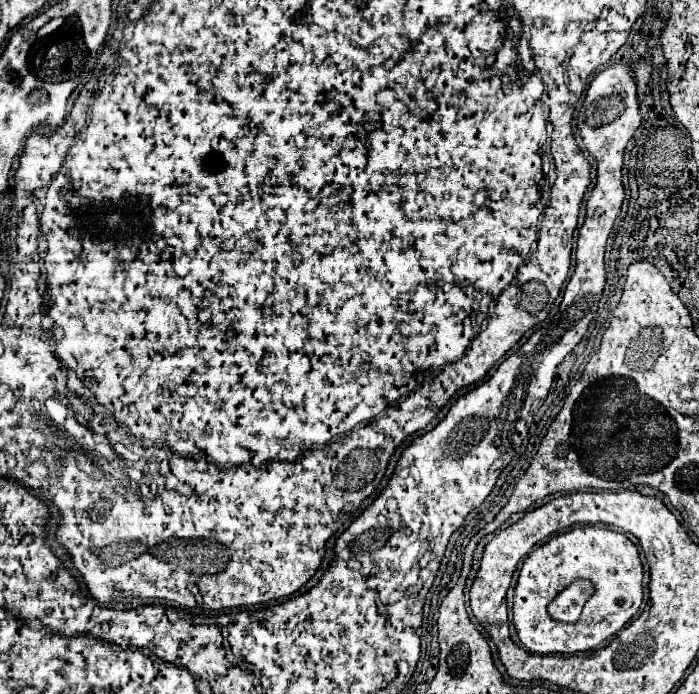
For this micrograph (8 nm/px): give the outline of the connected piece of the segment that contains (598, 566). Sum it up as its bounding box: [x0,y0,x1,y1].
[513,527,643,655]

